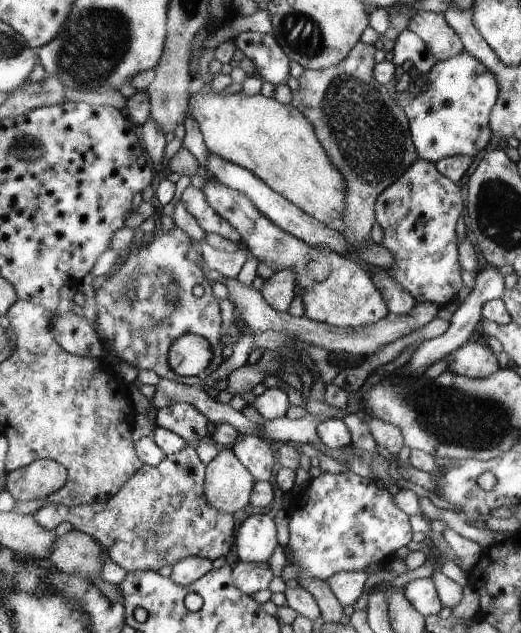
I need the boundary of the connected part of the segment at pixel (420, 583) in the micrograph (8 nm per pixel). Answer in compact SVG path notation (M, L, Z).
M415 578L404 585L404 594L415 608L428 616L439 614L442 603L436 592L433 580L429 578Z

